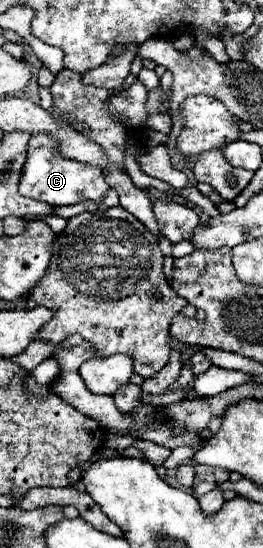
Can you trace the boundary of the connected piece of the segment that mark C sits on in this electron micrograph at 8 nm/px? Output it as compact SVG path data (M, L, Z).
M31 136L29 150L27 150L27 162L21 172L19 192L27 198L47 202L51 206L69 206L77 202L101 202L111 186L105 180L107 172L101 168L91 168L89 164L79 164L77 160L63 160L59 152L55 152L55 144L47 140L47 136Z

